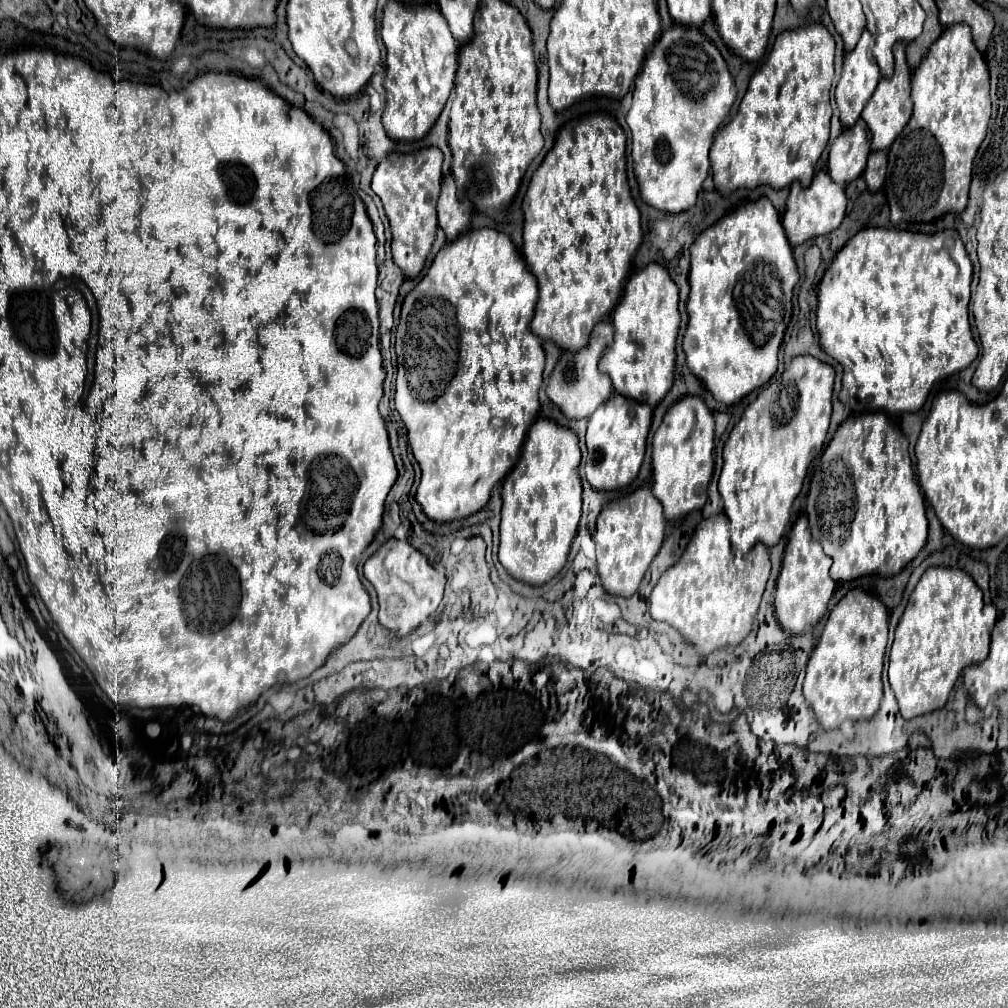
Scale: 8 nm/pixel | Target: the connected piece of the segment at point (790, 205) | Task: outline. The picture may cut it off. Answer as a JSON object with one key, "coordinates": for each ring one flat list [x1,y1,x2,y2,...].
{"coordinates":[[819,171,811,183,811,187,803,189,801,185,793,183,791,185,791,193,787,199,787,209,783,213,783,229,789,237,789,243,793,247,831,233,833,229,837,229,845,217,845,209,847,209,847,197,845,197,845,187,833,183,833,179,829,177,827,171]]}

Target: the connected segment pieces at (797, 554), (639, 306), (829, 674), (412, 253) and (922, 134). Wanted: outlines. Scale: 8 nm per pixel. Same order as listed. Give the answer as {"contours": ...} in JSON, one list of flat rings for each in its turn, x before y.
{"contours":[[[801,515,789,533,783,567,775,589,775,613,781,627,787,633,803,635,807,629,815,627,825,615,829,599,835,591,835,581,829,575,829,567,831,567,829,555,821,549,819,541,813,541,813,535,807,525,807,517]],[[651,263,629,277,625,293,611,315,615,343,601,357,601,371,609,373,615,391,623,397,655,407,671,389,675,371,675,339,681,321,677,303,679,289,665,267]],[[851,589,829,613,819,645,807,663,803,693,823,729,835,729,845,719,871,719,879,711,885,645,887,609,863,589]],[[437,147,421,149,415,155,391,153,387,155,375,175,373,175,373,191,383,201,385,213,391,219,391,249,393,259,405,273,405,277,415,279,427,261,431,245,437,233,437,199,441,191,441,163,443,153]],[[951,25,929,49,925,61,913,73,913,117,901,131,897,141,889,149,889,177,885,181,885,193,891,205,891,223,925,223,935,221,949,211,961,211,967,205,973,159,987,135,991,119,989,99,989,69,983,55,977,51,971,39,969,25]]]}

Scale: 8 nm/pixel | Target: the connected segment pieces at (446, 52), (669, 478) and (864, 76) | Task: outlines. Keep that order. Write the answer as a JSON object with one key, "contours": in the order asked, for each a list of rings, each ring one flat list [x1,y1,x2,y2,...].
{"contours":[[[395,1,383,9,381,37,387,49,383,81,387,105,383,111,383,127,393,141,423,139,453,91,459,45,453,41,445,19,435,7,405,7]],[[701,397,679,399,663,417,653,437,653,495,661,501,669,521,677,521,707,501,707,485,713,475,713,437,715,423]],[[863,31,857,47,845,55,843,73,835,87,835,101,845,127,853,127,857,123,863,105,873,95,879,79,881,71,873,57,873,37,869,31]]]}

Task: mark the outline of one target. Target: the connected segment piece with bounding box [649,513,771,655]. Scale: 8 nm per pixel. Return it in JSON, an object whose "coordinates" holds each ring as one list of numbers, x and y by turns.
{"coordinates":[[719,513,699,523,683,557,671,569,667,569,663,577,659,579,659,583,655,585,649,597,649,609,657,621,665,621,673,625,687,643,693,643,697,653,709,655,715,649,721,649,727,645,733,645,733,647,739,645,751,633,769,573,771,573,771,565,769,565,767,547,757,543,745,557,739,559,733,553,731,543,729,543,729,521,723,513]]}

